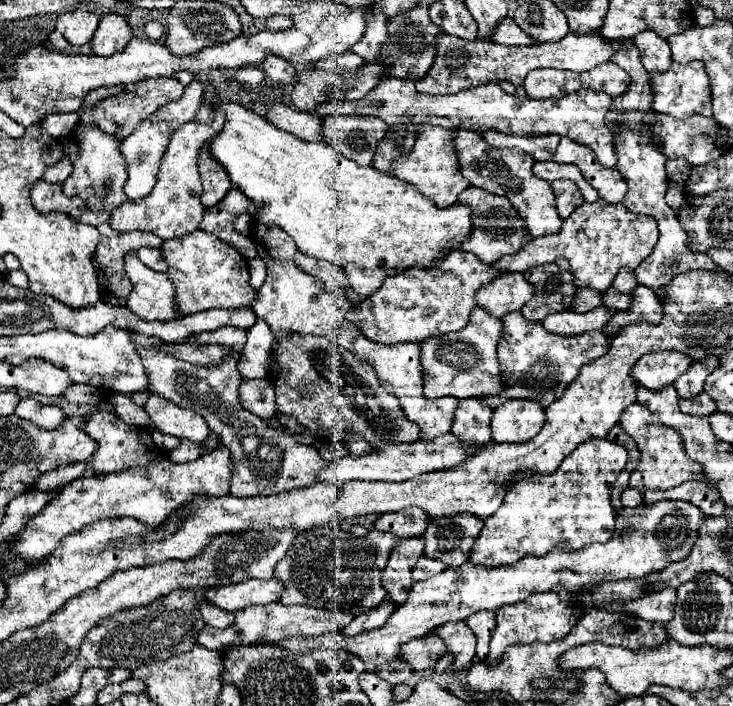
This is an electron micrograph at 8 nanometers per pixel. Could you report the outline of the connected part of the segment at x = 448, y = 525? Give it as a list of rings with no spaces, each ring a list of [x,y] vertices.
[[[471,514],[431,520],[425,538],[425,554],[443,560],[447,566],[461,566],[469,560],[475,538],[483,528],[483,520]]]

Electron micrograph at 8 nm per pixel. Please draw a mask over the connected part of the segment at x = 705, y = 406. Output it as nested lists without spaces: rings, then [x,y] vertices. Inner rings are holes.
[[[701,392],[699,396],[695,398],[681,398],[679,400],[683,412],[689,412],[689,414],[697,414],[697,416],[709,416],[711,412],[715,412],[715,402],[711,400],[711,396],[707,396],[707,392]]]

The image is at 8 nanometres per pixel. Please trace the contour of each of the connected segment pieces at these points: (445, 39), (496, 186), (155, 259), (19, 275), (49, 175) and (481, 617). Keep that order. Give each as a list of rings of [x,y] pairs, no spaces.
[[[445,32],[437,34],[435,42],[435,62],[429,72],[415,82],[417,90],[423,94],[455,94],[459,90],[475,88],[477,84],[509,80],[513,86],[521,86],[525,76],[535,68],[559,68],[559,70],[573,70],[585,72],[595,68],[601,62],[609,62],[611,56],[621,50],[621,42],[603,40],[599,34],[567,34],[557,42],[543,42],[533,46],[503,46],[487,40],[463,40]]]
[[[457,128],[453,132],[453,144],[459,160],[459,172],[465,180],[469,180],[471,186],[493,192],[493,194],[505,194],[511,204],[519,210],[519,216],[527,220],[527,230],[531,232],[531,238],[545,236],[559,230],[561,218],[555,210],[555,194],[551,192],[551,184],[547,180],[539,180],[533,174],[533,162],[531,156],[525,152],[517,152],[513,148],[493,148],[489,146],[479,132]]]
[[[139,248],[137,258],[139,258],[145,266],[149,266],[149,268],[153,268],[153,270],[157,270],[157,272],[167,272],[167,262],[163,260],[161,250],[155,250],[155,248]]]
[[[17,270],[17,272],[9,272],[7,274],[7,282],[17,286],[17,288],[29,288],[29,280],[27,280],[27,274],[23,270]]]
[[[63,158],[55,166],[47,168],[47,172],[43,174],[43,180],[47,180],[47,182],[59,182],[61,184],[61,182],[67,180],[67,176],[71,174],[71,170],[73,170],[71,160],[69,158]]]
[[[475,612],[465,622],[473,630],[473,634],[477,636],[477,656],[481,660],[485,660],[487,652],[489,652],[491,636],[497,626],[497,614],[495,612]]]

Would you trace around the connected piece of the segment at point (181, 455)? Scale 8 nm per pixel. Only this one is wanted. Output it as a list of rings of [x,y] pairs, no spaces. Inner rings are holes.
[[[181,440],[181,446],[169,452],[169,460],[175,460],[175,462],[191,462],[199,456],[201,456],[199,444],[191,444],[191,440]]]

